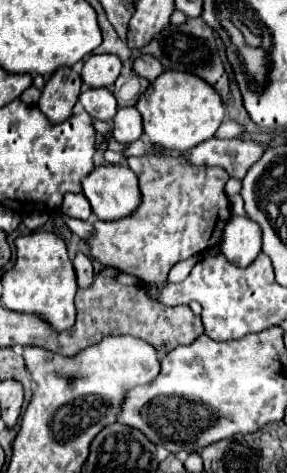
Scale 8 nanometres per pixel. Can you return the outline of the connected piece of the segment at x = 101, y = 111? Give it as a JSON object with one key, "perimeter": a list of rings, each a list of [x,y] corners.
{"perimeter":[[[108,88],[84,90],[80,94],[80,104],[96,120],[110,122],[114,118],[114,114],[116,114],[116,98]]]}

